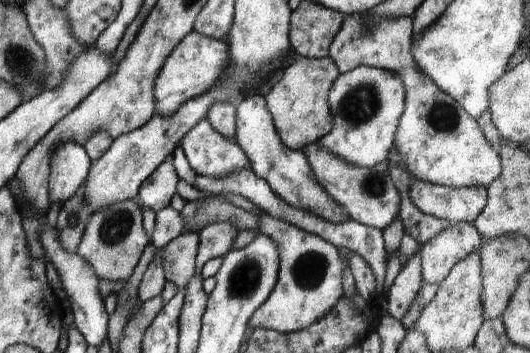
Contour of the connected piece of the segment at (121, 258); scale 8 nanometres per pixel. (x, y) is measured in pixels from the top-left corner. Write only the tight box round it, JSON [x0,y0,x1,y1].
[76,200,153,282]

